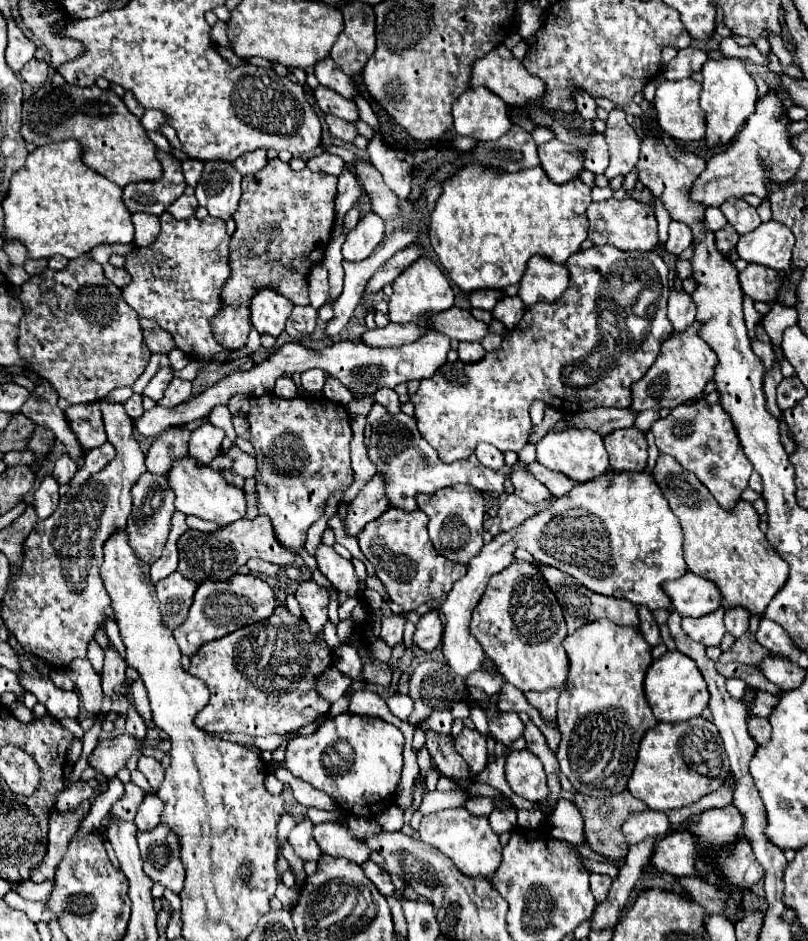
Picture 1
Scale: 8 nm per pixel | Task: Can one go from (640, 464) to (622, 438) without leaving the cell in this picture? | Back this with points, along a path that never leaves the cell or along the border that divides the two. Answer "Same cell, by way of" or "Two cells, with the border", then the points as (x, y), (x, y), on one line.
Same cell, by way of (633, 452)

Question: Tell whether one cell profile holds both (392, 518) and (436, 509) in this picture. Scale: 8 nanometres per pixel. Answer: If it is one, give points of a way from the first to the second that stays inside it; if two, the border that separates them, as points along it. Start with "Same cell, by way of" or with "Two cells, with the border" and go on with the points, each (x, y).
Two cells, with the border (418, 508), (422, 509), (422, 512), (425, 512), (428, 517), (428, 526), (426, 528), (435, 549), (442, 556), (457, 563)

